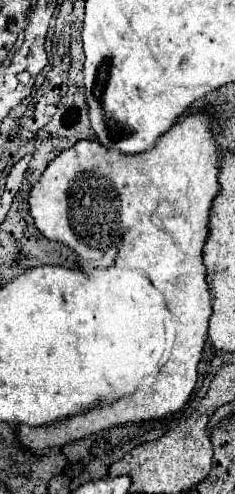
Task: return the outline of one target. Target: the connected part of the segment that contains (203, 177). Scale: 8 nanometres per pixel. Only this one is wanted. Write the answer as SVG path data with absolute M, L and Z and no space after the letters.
M185 116L157 140L157 146L153 146L153 150L133 156L125 156L117 150L107 150L97 140L81 140L73 148L63 150L47 166L41 180L33 186L29 194L29 206L39 232L49 240L63 242L79 256L79 260L85 260L91 266L121 266L145 272L153 286L167 300L167 308L173 318L173 334L169 342L169 354L165 354L161 372L153 382L141 386L133 396L103 408L95 408L89 414L55 422L51 426L19 426L19 442L31 452L39 452L53 446L65 446L87 434L97 434L119 424L165 418L169 414L179 412L187 404L191 392L195 390L197 364L201 360L201 350L207 340L207 328L211 318L211 294L207 286L205 264L201 262L201 250L207 240L209 210L219 192L219 152L213 122L213 116Z

